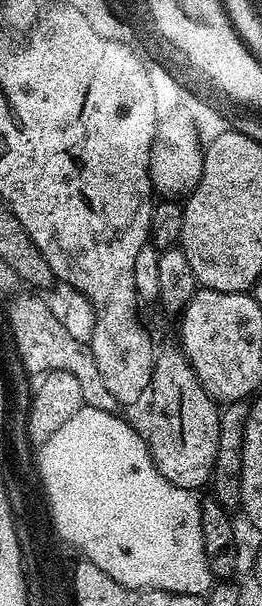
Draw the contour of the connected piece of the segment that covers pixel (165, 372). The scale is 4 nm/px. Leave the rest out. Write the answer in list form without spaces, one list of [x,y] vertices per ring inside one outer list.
[[[182,348],[158,350],[155,358],[155,370],[151,376],[149,402],[151,401],[151,437],[149,433],[149,448],[151,458],[155,461],[157,471],[182,489],[199,491],[210,482],[211,472],[215,470],[217,459],[217,439],[219,438],[220,406],[207,394],[205,387],[197,379],[193,367]]]

